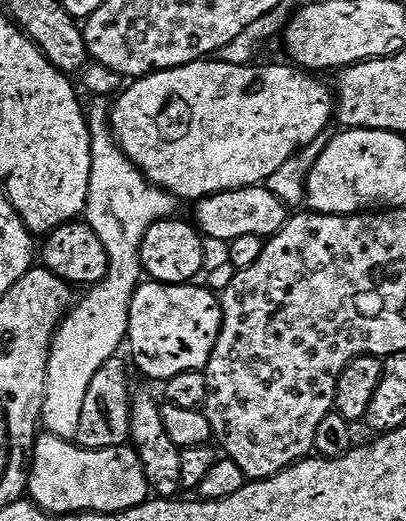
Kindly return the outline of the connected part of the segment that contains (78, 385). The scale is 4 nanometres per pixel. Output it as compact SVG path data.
M96 97L92 101L92 108L89 106L86 111L88 131L92 135L92 164L82 219L90 229L94 229L94 233L98 233L98 241L102 241L106 249L108 272L101 283L85 290L88 292L84 300L64 315L52 336L42 427L49 431L49 436L65 441L75 440L78 433L82 401L86 401L86 389L90 389L94 373L98 373L105 361L119 352L116 350L120 346L125 346L128 302L142 282L140 245L152 224L171 219L177 214L177 200L169 192L149 183L116 144L106 122L105 100Z

